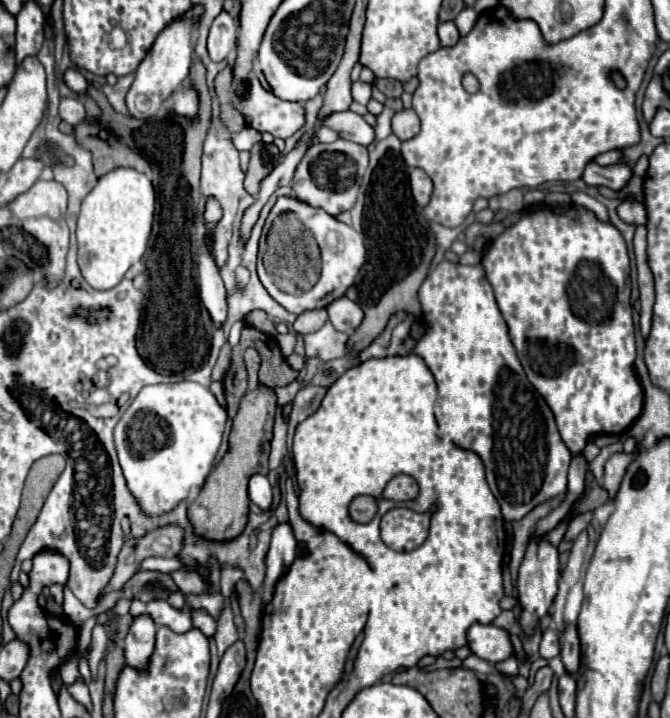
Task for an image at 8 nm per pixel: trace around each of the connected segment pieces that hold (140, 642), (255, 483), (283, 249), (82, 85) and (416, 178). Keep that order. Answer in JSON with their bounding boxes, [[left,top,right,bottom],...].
[[126,615,156,669],[248,475,272,509],[257,197,366,315],[62,69,88,93],[410,169,432,207]]

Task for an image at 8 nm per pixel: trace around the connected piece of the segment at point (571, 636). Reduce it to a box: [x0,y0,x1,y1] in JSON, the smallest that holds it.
[560,625,580,673]

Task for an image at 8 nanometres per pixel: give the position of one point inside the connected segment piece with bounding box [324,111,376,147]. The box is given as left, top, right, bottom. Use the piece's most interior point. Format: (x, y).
(350, 126)

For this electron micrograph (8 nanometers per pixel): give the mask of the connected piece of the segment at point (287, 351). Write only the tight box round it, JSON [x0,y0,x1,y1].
[276,333,296,357]

